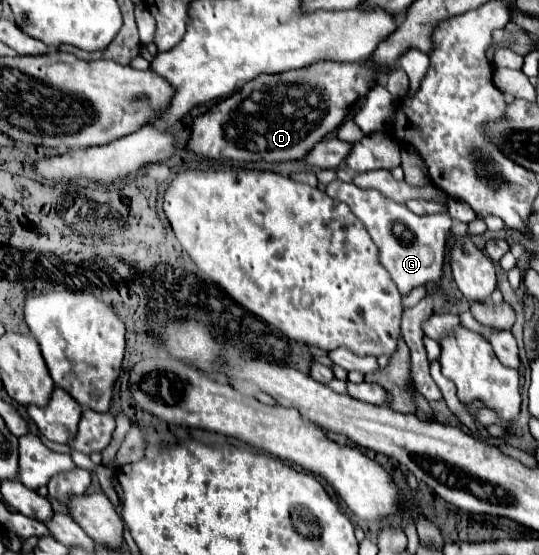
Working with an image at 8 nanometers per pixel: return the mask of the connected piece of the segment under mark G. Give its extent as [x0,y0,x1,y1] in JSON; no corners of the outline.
[326,179,452,295]

